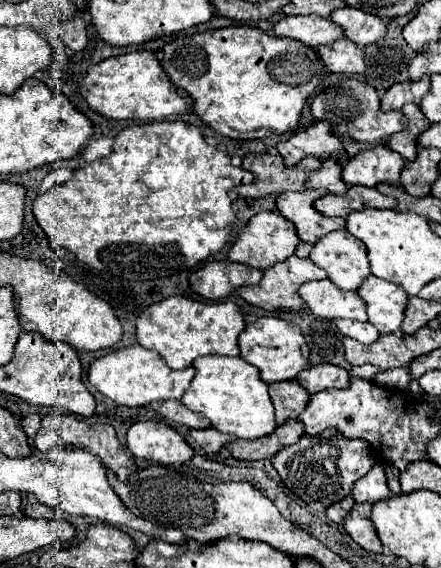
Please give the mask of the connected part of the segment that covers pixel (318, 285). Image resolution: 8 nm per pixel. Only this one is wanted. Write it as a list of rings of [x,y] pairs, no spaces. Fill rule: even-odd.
[[[328,279],[322,281],[308,281],[298,289],[298,295],[306,303],[306,307],[324,319],[354,319],[354,321],[368,321],[364,301],[356,293],[348,293],[332,285]]]

